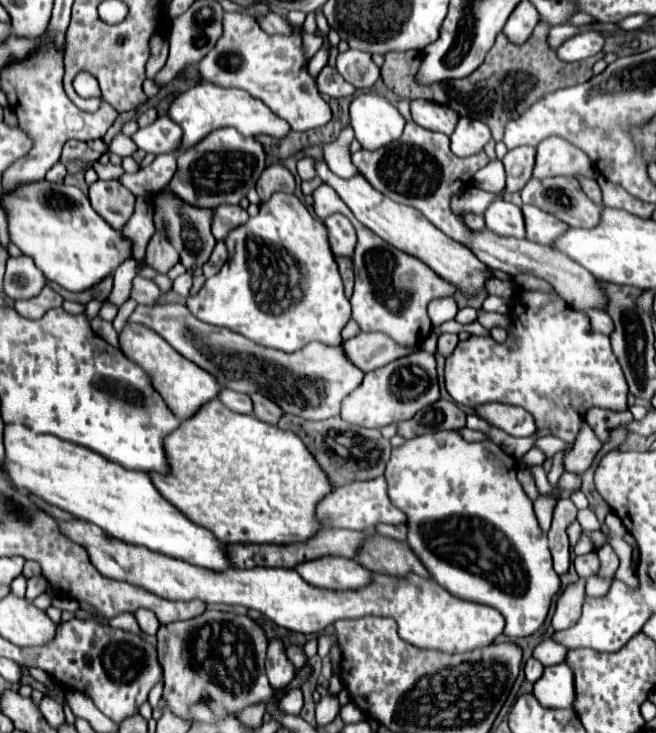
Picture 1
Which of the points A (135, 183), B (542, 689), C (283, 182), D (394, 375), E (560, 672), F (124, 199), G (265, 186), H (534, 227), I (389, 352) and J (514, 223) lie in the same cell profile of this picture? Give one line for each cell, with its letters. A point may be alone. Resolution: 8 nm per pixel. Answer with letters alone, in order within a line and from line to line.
A
B E
C G
D
F
H
I
J

